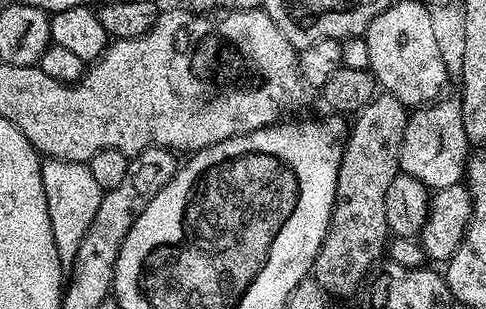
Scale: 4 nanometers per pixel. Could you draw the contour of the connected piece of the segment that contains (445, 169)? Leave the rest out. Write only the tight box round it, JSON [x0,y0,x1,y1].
[399,98,469,190]

